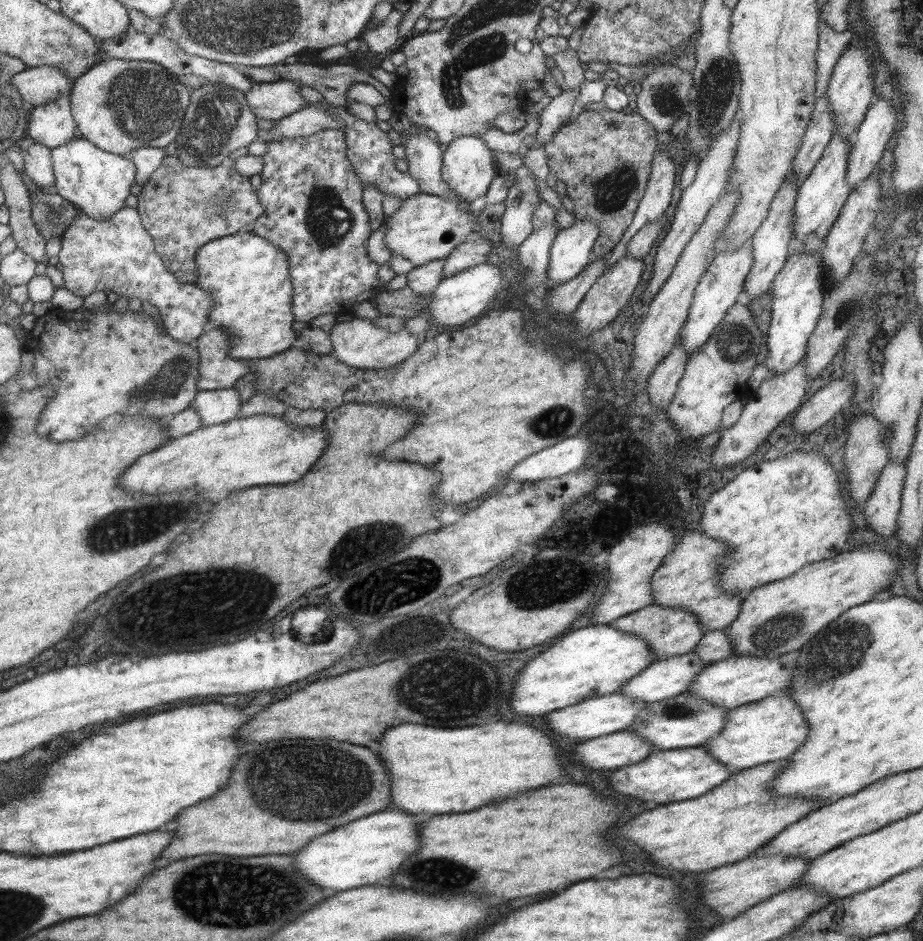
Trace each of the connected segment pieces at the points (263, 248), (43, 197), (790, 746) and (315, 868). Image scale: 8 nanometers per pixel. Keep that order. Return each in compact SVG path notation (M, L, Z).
M250 229L208 242L195 257L198 279L196 285L214 298L210 312L210 327L221 327L232 336L230 357L245 360L275 356L298 346L299 331L293 329L293 281L290 277L288 256L266 238L257 236Z
M31 186L32 219L41 234L49 240L63 237L78 218L78 207L68 202L56 188L35 190Z
M789 696L763 697L757 702L738 706L726 712L725 725L700 746L719 764L726 766L730 774L750 769L773 760L783 761L805 740L808 728L802 711Z
M397 809L370 814L311 840L297 852L295 866L307 880L317 882L327 896L357 886L369 886L385 880L407 856L413 854L413 850L417 850L415 826L411 814L397 812Z

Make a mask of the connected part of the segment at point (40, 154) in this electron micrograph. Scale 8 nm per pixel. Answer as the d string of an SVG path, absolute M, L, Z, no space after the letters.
M36 142L26 151L21 151L24 171L36 186L55 186L56 184L52 151L48 146Z

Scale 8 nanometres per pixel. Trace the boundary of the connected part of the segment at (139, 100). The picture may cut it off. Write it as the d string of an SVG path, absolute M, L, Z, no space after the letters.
M111 58L86 72L73 85L70 96L82 136L101 150L125 157L138 148L165 148L177 142L192 93L161 64Z

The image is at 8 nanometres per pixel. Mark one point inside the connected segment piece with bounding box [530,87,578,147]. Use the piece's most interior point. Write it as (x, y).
(554, 115)

